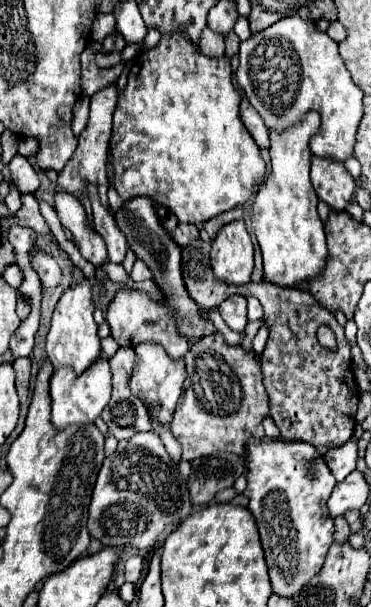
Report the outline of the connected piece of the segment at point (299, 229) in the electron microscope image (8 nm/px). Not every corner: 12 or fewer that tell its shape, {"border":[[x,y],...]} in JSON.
{"border":[[320,114],[270,130],[252,206],[264,276],[312,280],[326,234],[310,182]]}

